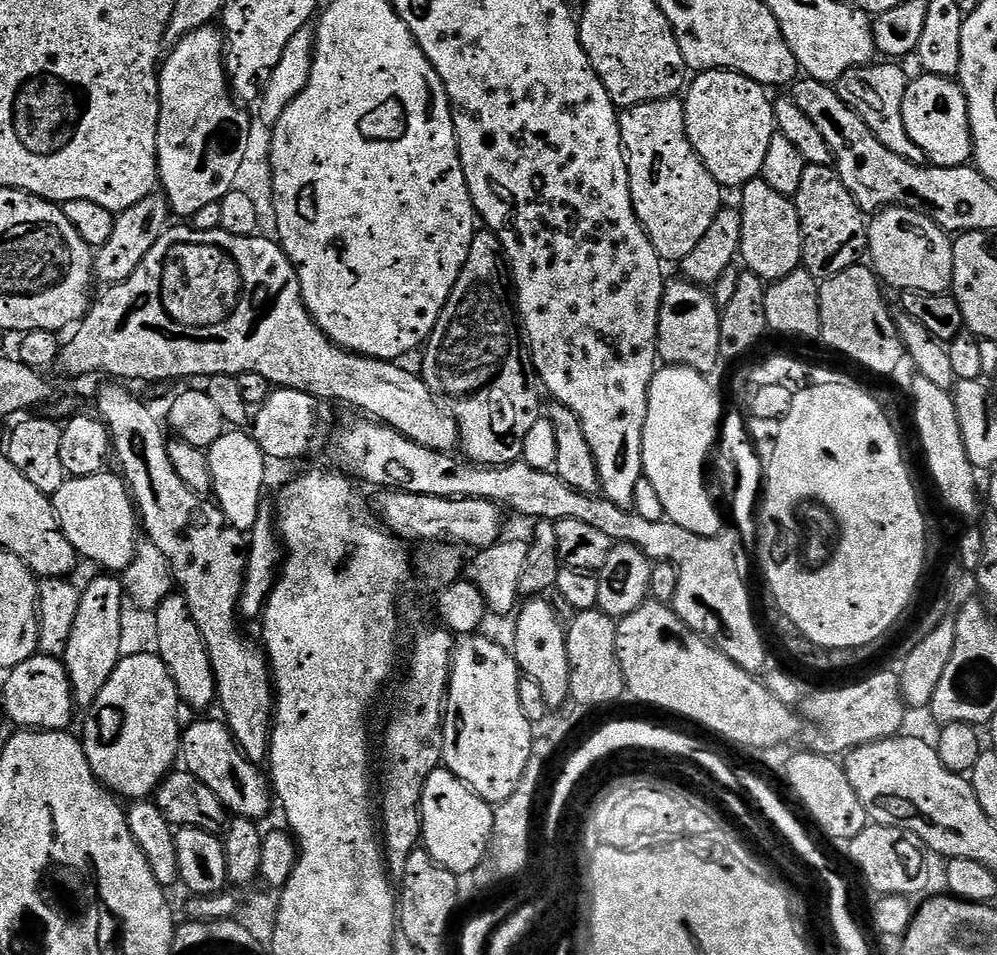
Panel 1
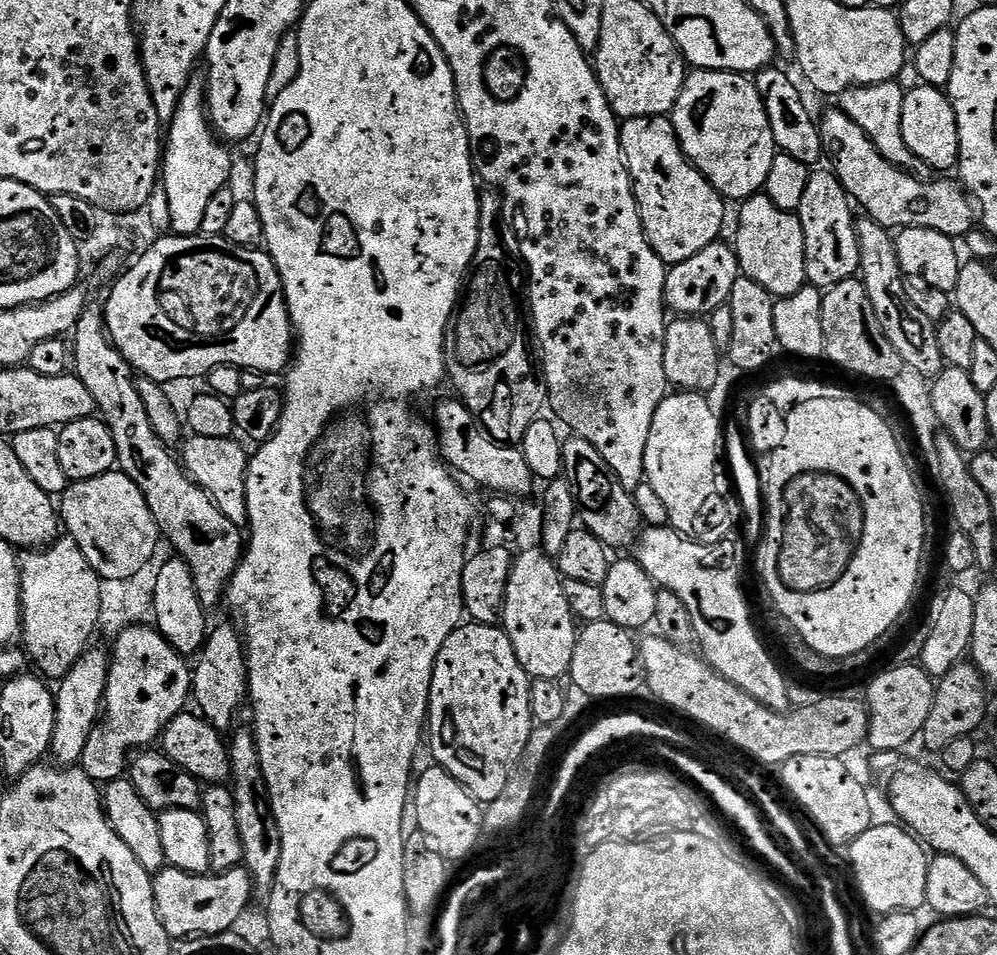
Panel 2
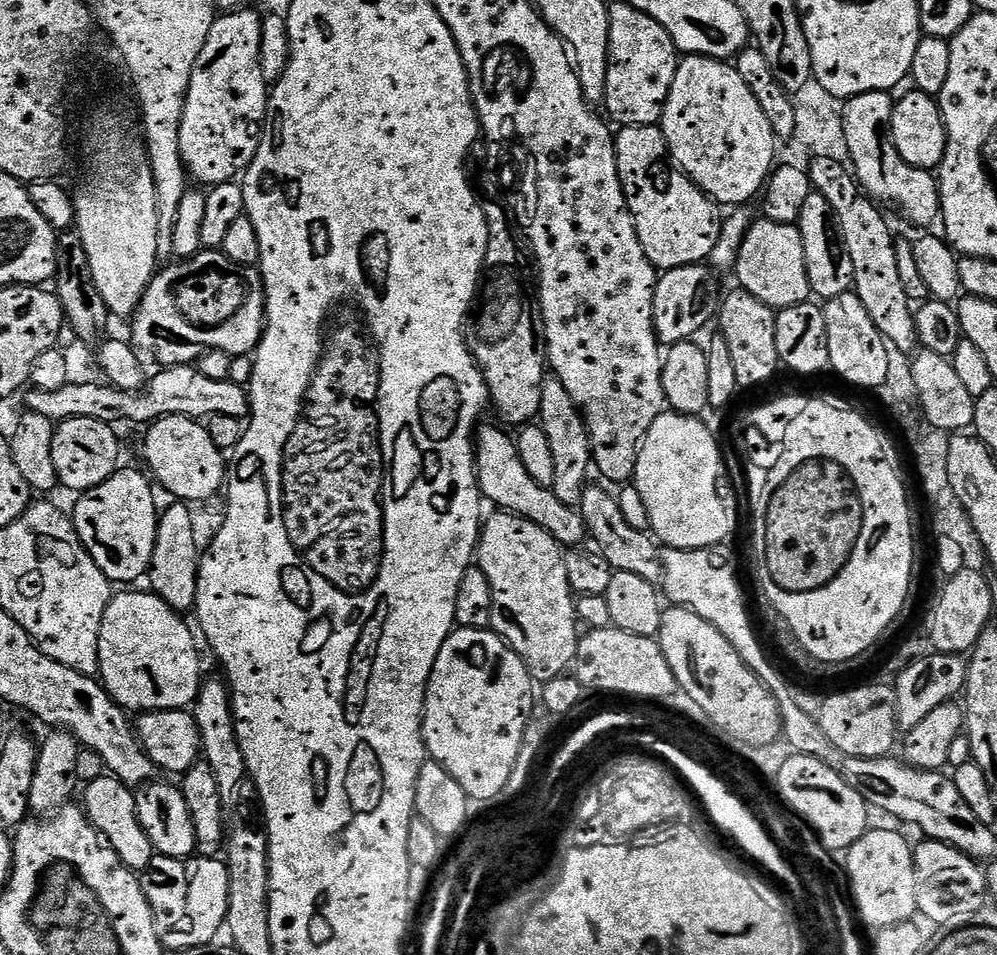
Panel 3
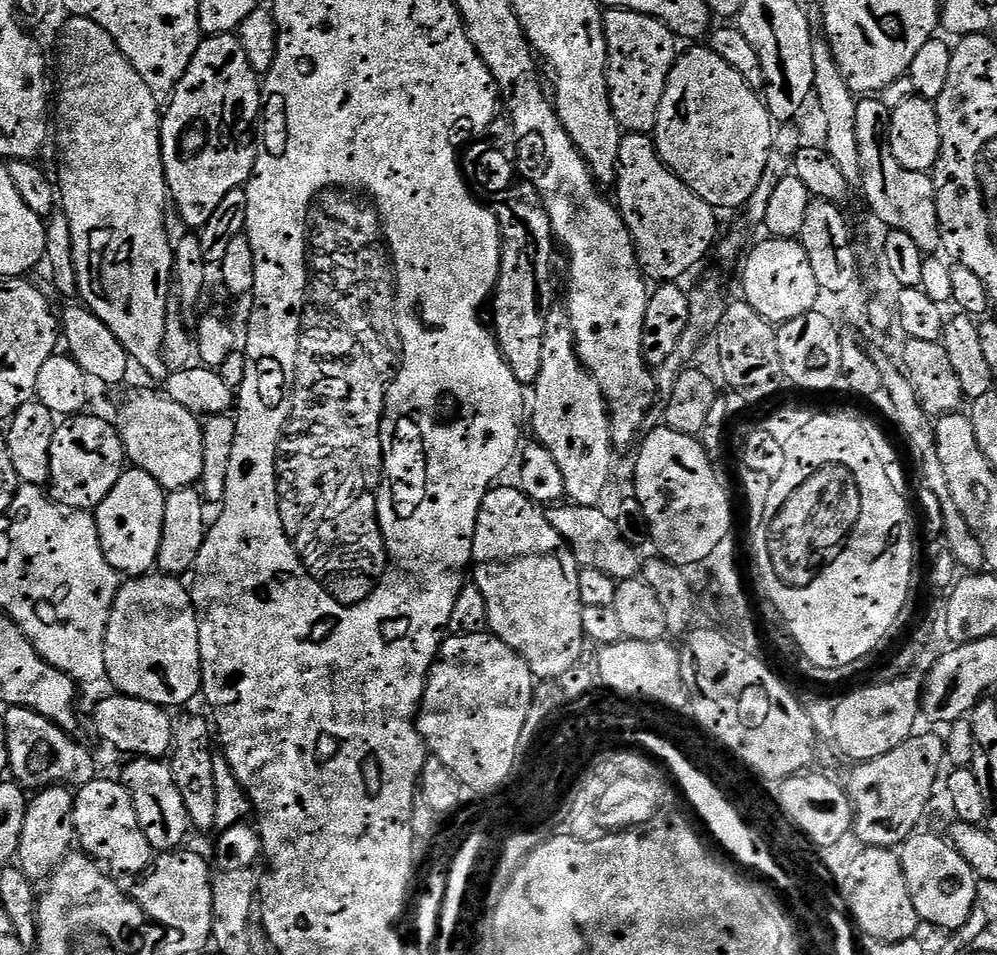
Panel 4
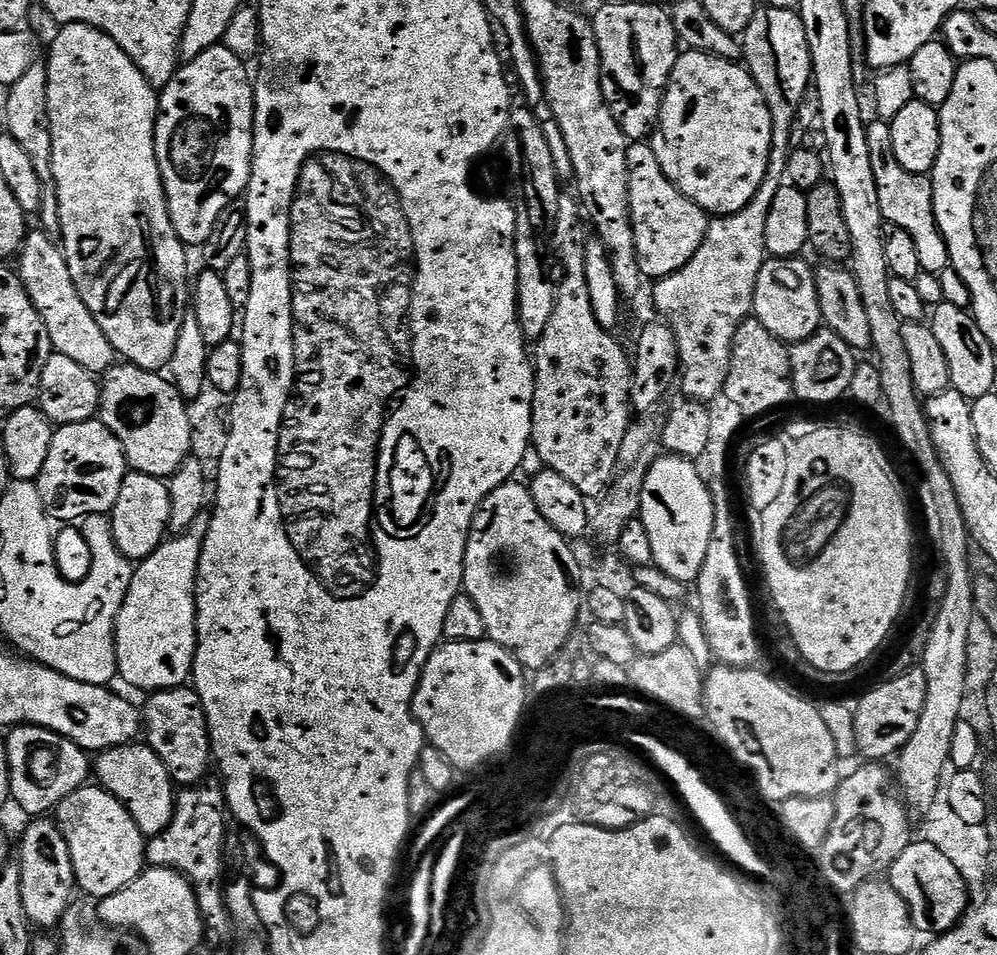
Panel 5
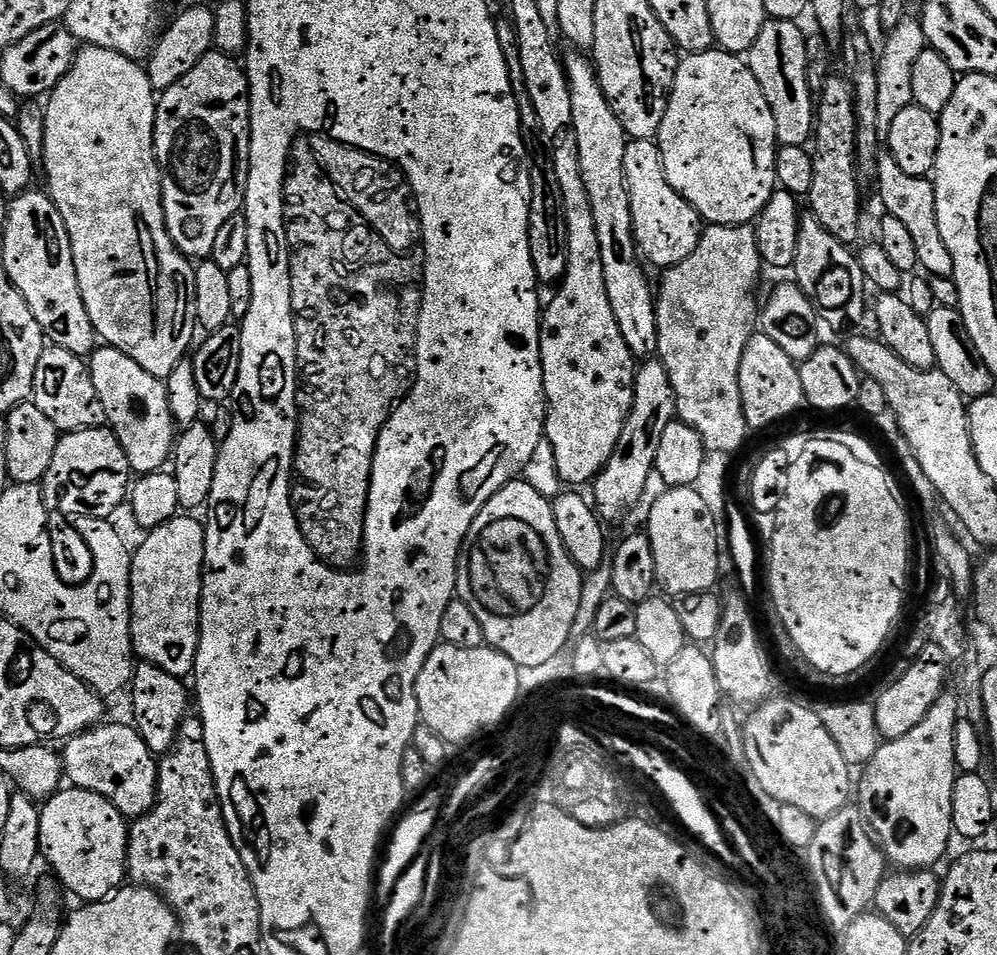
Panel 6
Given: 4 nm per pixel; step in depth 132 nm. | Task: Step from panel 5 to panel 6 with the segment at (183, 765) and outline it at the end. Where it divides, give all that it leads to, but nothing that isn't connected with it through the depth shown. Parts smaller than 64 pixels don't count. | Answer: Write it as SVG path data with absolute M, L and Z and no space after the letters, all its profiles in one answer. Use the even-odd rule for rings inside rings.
M143 662L135 665L132 673L132 720L131 723L136 729L136 733L146 742L146 746L154 754L169 752L174 746L176 735L180 729L180 723L185 716L189 715L188 700L190 704L190 688L183 679L174 674L166 674L153 664Z

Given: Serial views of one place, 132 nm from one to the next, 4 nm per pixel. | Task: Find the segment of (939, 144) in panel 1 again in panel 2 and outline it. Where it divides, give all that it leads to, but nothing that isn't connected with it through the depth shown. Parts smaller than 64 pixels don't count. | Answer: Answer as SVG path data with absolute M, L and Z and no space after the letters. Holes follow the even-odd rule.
M926 83L919 86L909 88L905 91L904 101L902 102L902 138L906 138L906 146L918 158L922 158L922 162L926 162L926 166L932 168L933 173L948 174L948 172L957 167L960 163L960 139L958 138L958 118L954 114L954 106L952 101L941 89L932 88Z

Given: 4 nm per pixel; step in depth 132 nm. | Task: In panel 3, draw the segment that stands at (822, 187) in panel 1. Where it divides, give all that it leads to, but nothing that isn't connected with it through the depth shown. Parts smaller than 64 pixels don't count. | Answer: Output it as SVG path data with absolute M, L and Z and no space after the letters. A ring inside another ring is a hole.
M813 191L808 195L798 227L802 234L802 246L806 250L806 272L810 278L812 296L827 302L838 298L838 294L853 291L856 283L854 262L850 262L850 250L840 237L840 226L836 223L834 210L830 210L830 202L826 202L822 194Z

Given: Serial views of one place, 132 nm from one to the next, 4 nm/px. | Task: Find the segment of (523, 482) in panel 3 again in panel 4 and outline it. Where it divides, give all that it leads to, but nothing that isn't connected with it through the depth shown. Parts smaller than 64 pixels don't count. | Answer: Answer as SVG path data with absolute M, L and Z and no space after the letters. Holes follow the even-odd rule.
M568 502L563 506L549 507L546 515L550 526L554 526L554 530L558 530L560 537L567 542L581 568L602 570L602 574L610 574L610 578L618 582L637 579L642 572L642 556L636 553L639 552L637 545L622 538L622 530L618 530L615 515L602 509L600 506L591 508Z

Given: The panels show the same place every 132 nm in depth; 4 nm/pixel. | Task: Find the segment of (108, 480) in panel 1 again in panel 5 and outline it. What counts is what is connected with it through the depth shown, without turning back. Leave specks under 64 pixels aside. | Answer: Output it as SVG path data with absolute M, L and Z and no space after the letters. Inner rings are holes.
M129 471L122 482L122 490L118 490L118 502L114 502L110 519L114 542L120 553L130 562L145 560L158 545L164 543L169 531L170 494L167 483L159 476Z

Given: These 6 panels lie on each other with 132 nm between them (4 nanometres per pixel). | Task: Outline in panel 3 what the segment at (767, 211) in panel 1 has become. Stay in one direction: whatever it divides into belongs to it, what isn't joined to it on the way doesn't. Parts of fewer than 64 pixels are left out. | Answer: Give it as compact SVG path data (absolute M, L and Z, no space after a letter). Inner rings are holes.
M767 218L755 221L742 242L740 253L737 256L734 276L737 276L739 287L746 289L754 298L766 302L773 310L789 308L795 304L803 304L812 296L810 278L806 272L806 250L802 246L802 234L796 224L783 224Z

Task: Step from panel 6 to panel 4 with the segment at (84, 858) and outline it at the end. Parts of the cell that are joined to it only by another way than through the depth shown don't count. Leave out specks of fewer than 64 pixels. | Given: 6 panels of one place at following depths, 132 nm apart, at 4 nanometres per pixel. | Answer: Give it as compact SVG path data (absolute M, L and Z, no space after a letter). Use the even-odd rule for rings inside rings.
M97 778L79 785L75 797L72 817L79 847L97 864L113 873L121 872L124 876L136 877L147 873L154 860L154 850L150 842L146 842L142 826L138 826L138 814L134 810L132 796L123 783L119 779Z

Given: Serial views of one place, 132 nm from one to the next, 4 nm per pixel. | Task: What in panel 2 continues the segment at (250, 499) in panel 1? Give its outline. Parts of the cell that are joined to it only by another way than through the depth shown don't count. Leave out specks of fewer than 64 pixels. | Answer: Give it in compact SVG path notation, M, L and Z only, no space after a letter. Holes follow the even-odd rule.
M193 434L183 441L183 448L182 467L191 476L192 481L216 503L218 510L222 510L226 518L230 518L230 522L237 526L247 525L246 478L250 459L249 449L244 449L236 438L200 437Z

